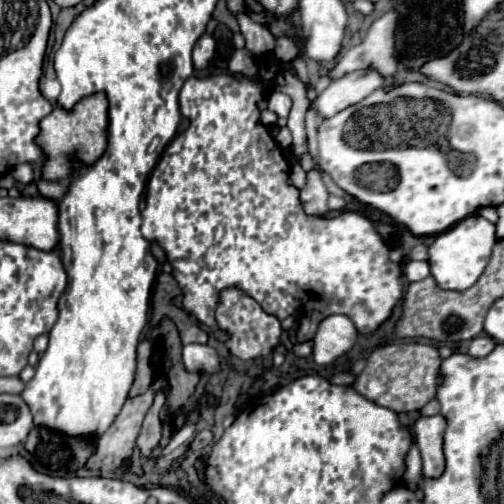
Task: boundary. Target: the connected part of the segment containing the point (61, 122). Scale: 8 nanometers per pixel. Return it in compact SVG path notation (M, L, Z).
M103 93L83 99L81 103L75 105L73 111L55 107L53 113L41 121L41 133L37 137L41 149L49 155L49 161L43 167L43 177L49 181L59 181L63 177L69 177L73 173L73 163L69 161L69 155L73 153L77 153L77 157L83 163L93 163L105 151L107 145L105 131L107 131L107 99Z

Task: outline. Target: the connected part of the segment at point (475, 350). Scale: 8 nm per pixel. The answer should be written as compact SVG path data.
M475 337L469 345L469 355L473 357L485 357L495 349L495 341L491 337Z

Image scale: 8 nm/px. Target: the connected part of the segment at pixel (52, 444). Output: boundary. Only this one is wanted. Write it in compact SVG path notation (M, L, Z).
M35 425L31 429L31 435L27 435L25 449L31 453L31 457L53 477L73 477L75 471L85 469L87 461L97 449L97 439L95 437L69 437L63 435L61 431L51 431L49 427Z

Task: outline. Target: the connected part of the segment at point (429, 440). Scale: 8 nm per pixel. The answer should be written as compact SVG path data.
M443 415L433 417L419 417L413 425L415 443L423 457L423 477L439 477L445 469L443 457L443 433L445 433L445 419Z

